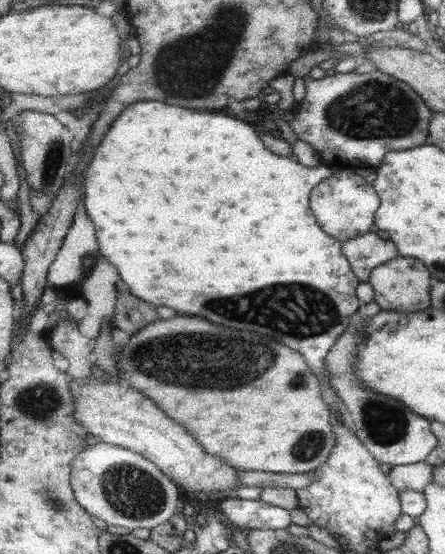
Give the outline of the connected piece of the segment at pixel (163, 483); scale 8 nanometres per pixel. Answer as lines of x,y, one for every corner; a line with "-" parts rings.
97,443
89,445
72,464
71,484
79,504
86,508
93,516
103,520
107,525
122,526
135,530
135,528
157,528
165,524
178,512
179,501
184,500
185,493
171,477
162,471
154,462
146,456
133,450
109,443

